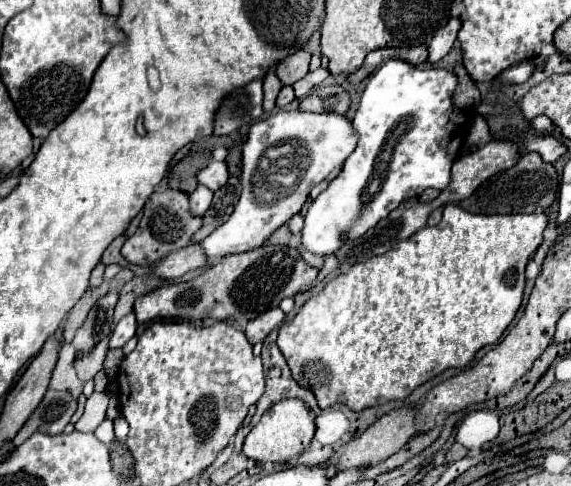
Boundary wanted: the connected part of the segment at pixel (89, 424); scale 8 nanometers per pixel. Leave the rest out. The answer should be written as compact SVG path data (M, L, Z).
M107 389L103 393L93 393L91 397L88 397L87 405L85 405L85 413L75 423L75 429L77 431L95 431L103 423L107 405L109 405L109 401L111 401L111 397L113 396L114 394Z

